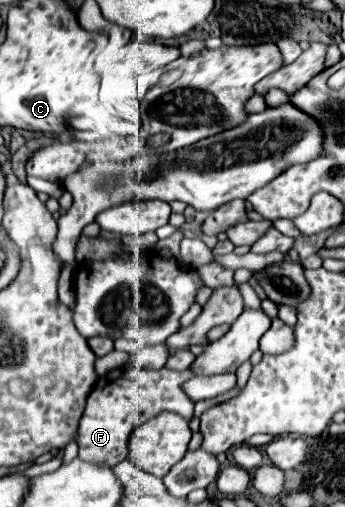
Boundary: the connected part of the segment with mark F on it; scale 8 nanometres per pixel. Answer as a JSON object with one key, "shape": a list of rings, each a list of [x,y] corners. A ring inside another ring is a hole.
{"shape":[[[122,366],[106,376],[100,376],[94,384],[88,404],[84,410],[84,416],[80,420],[78,428],[78,458],[84,462],[104,464],[104,466],[116,466],[122,458],[128,456],[128,438],[134,430],[136,422],[146,422],[160,412],[176,412],[182,418],[190,420],[194,416],[194,402],[188,398],[188,394],[182,390],[182,384],[190,380],[194,372],[182,370],[148,370],[148,368],[136,368],[136,366]]]}

